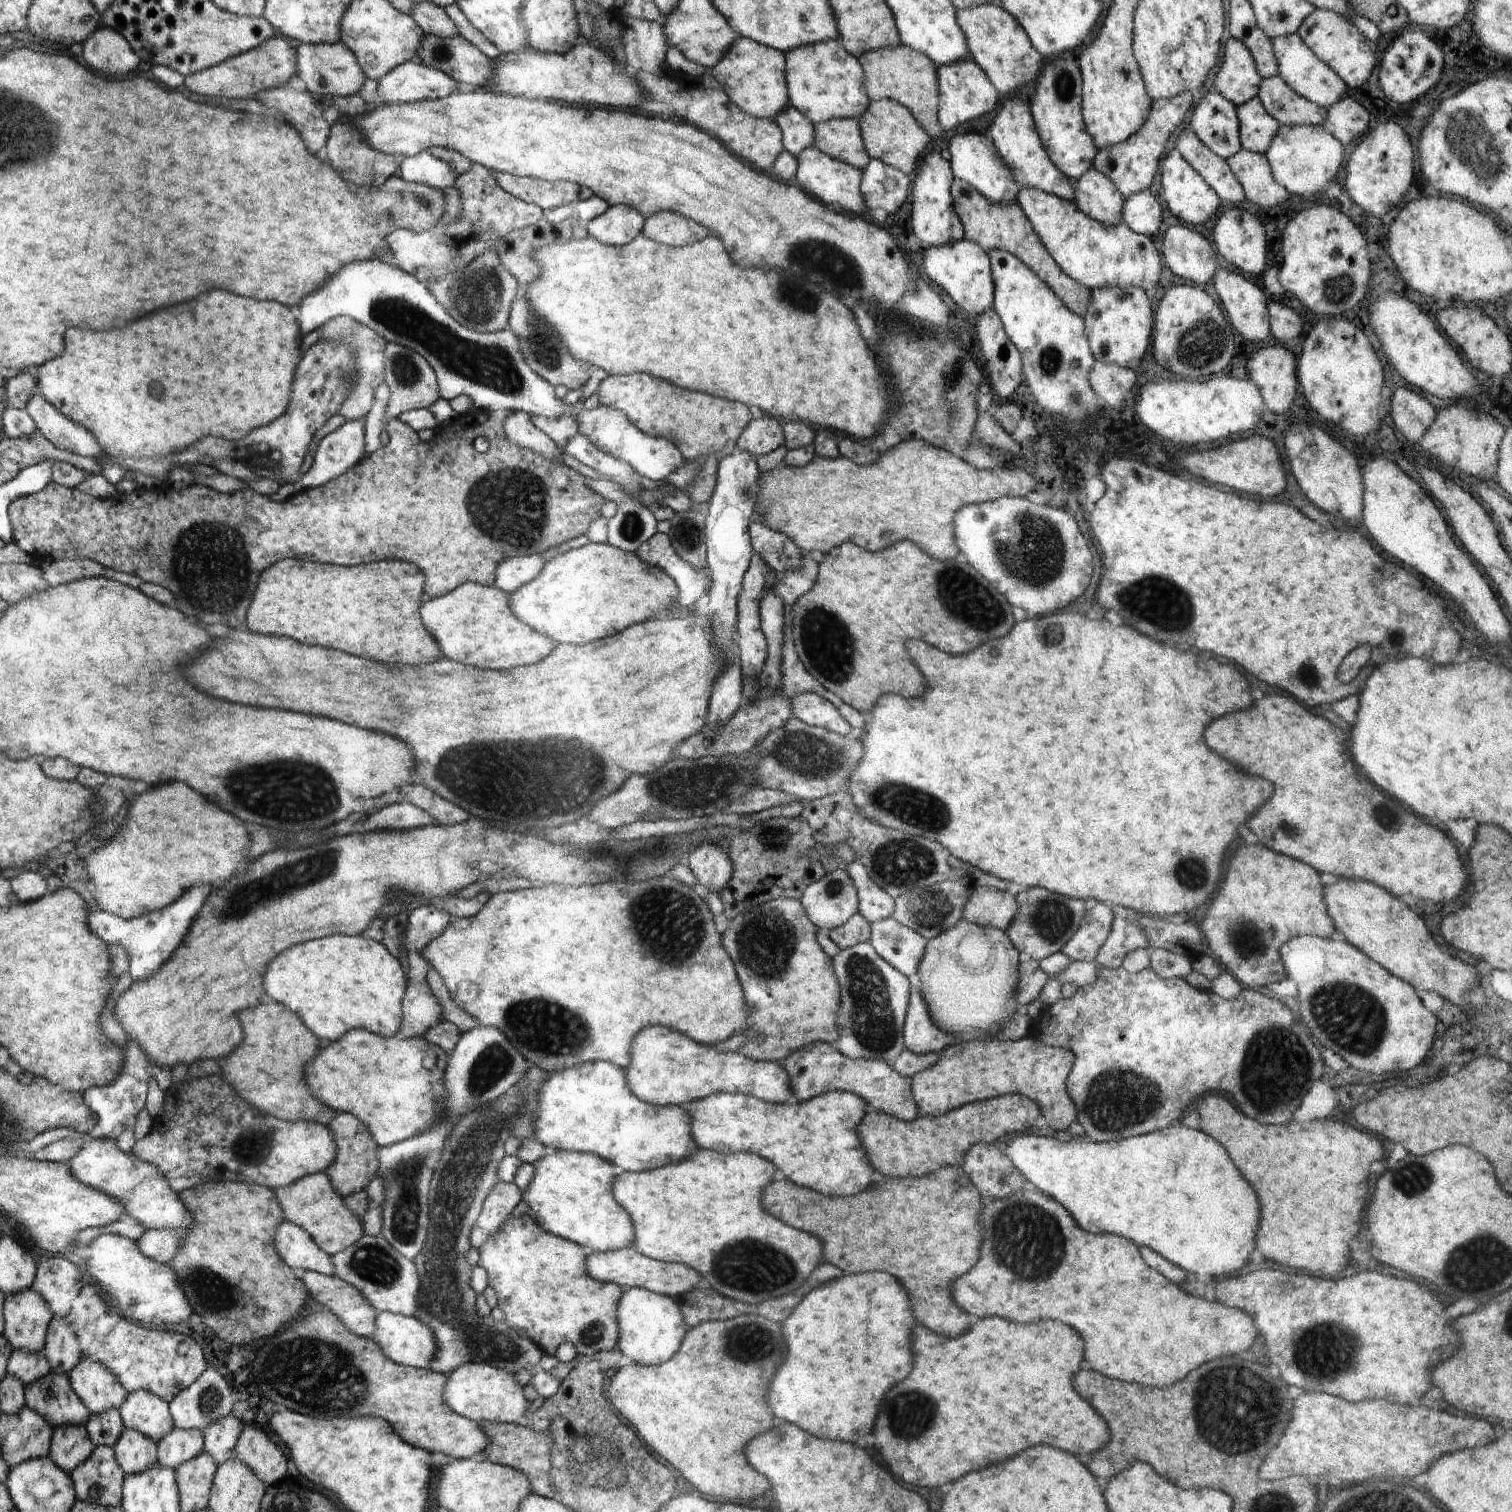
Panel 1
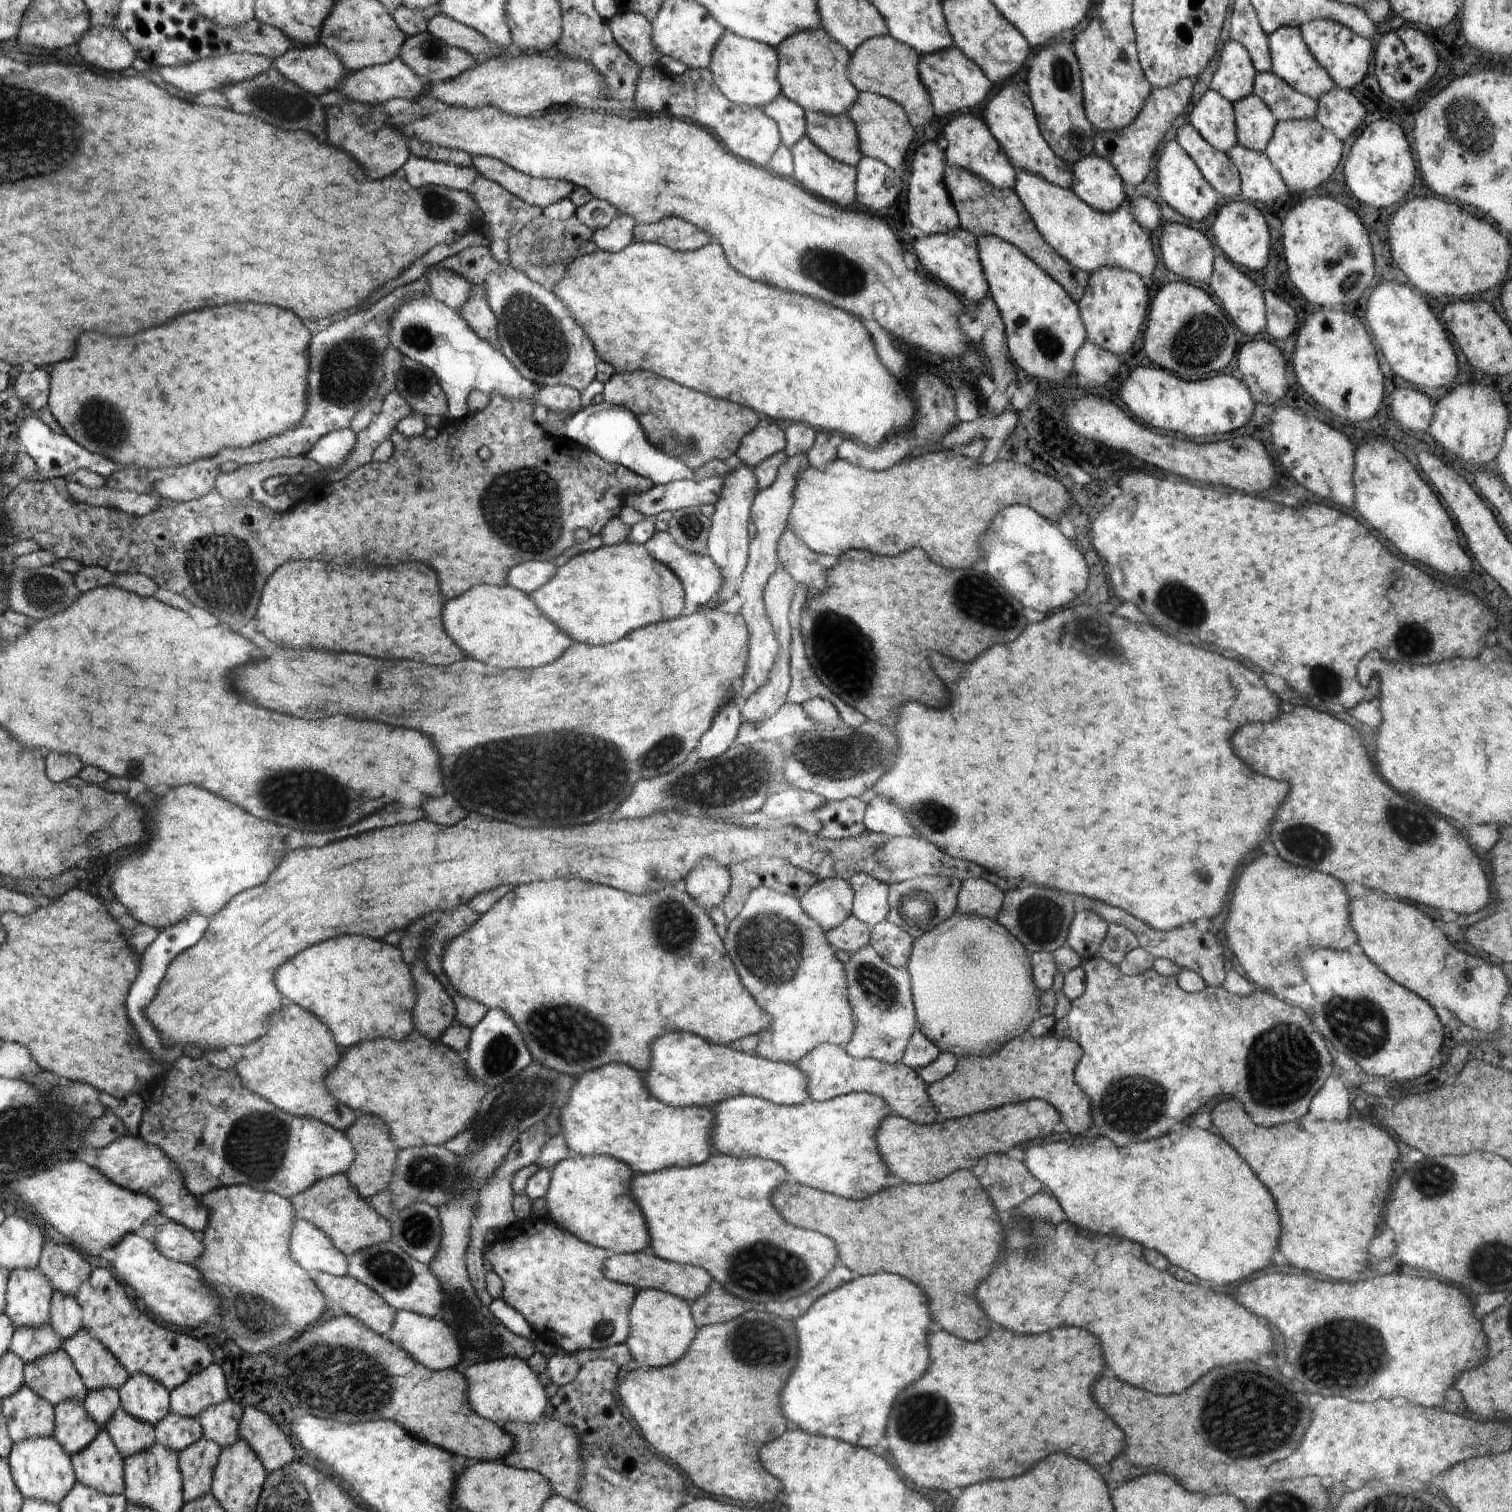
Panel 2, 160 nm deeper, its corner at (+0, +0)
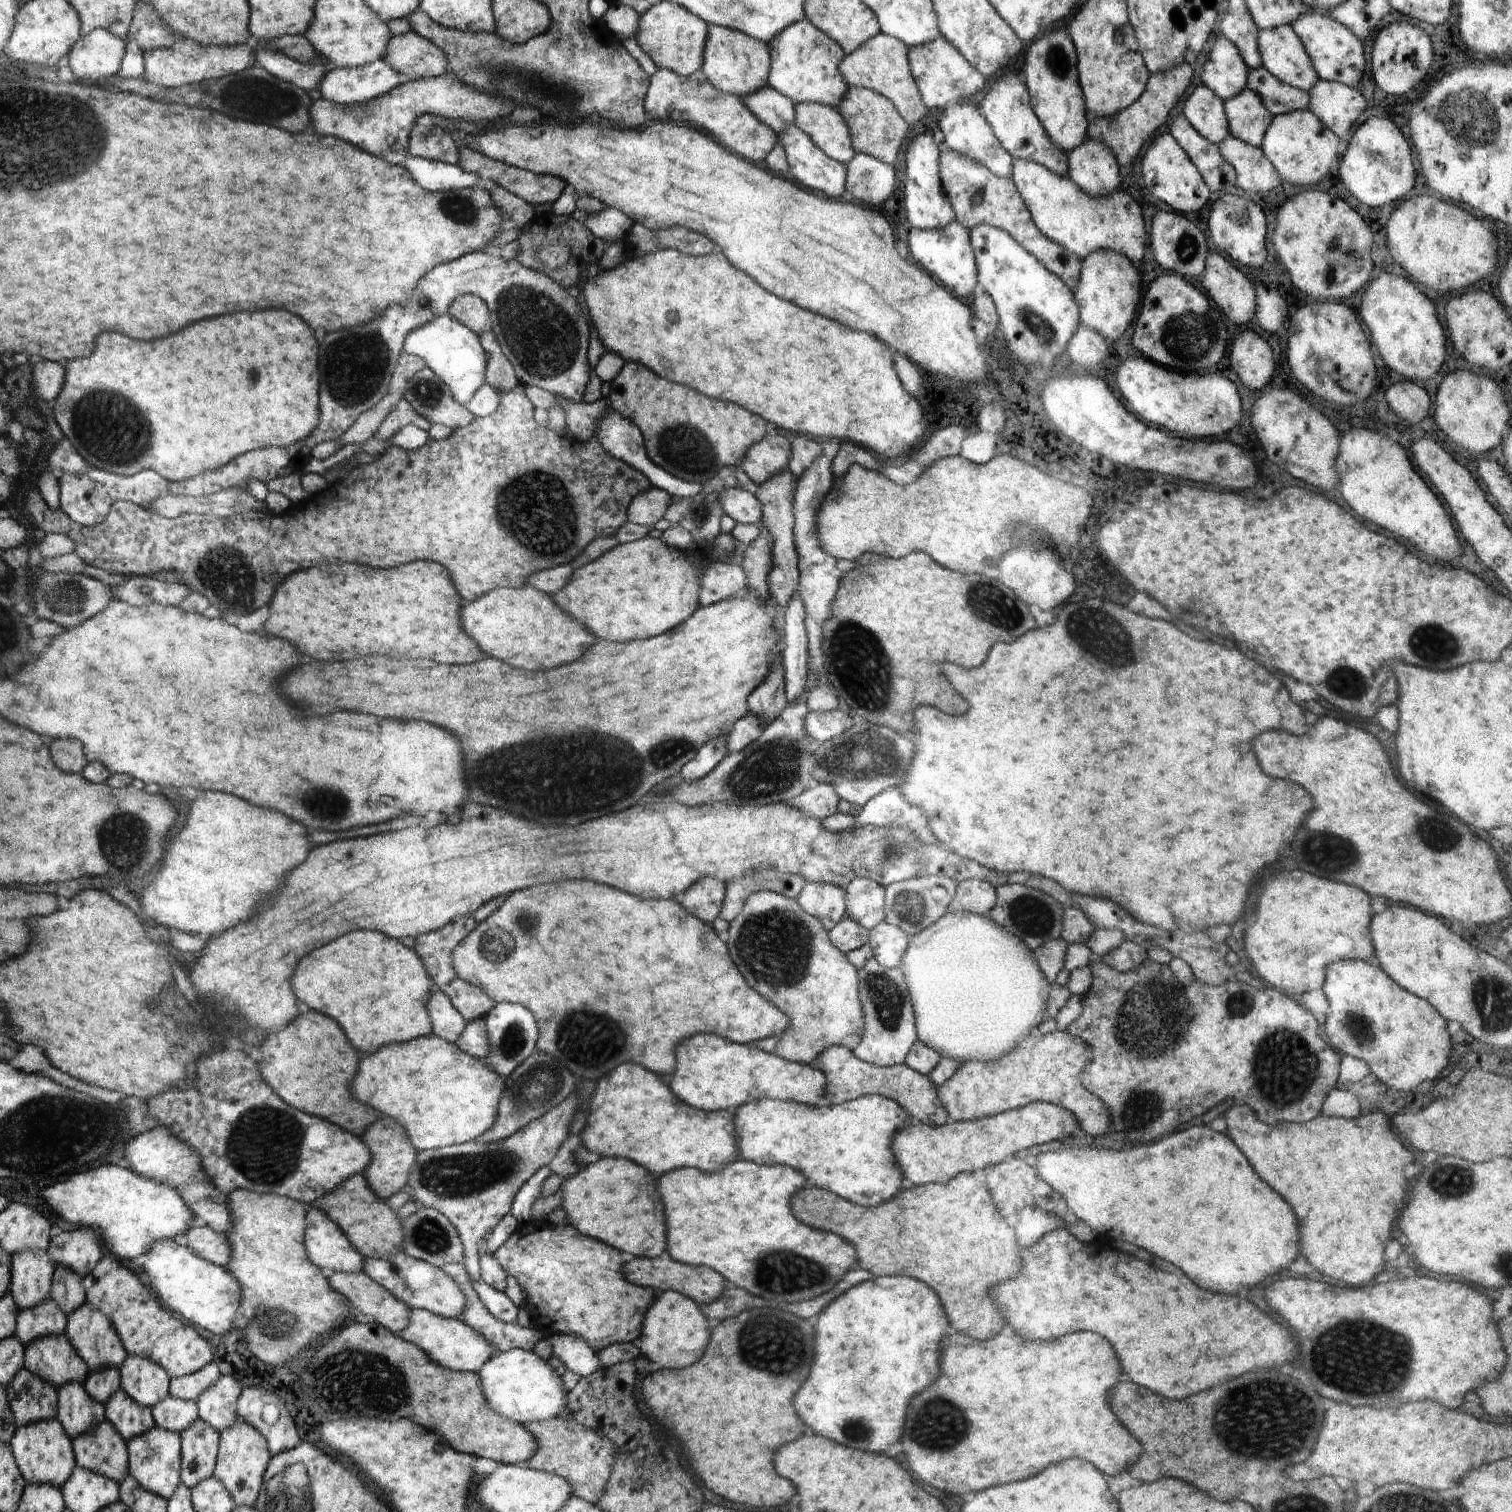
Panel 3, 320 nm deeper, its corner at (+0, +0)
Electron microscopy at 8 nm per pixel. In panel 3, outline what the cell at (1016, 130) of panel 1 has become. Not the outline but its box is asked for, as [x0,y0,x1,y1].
[977,72,1069,176]

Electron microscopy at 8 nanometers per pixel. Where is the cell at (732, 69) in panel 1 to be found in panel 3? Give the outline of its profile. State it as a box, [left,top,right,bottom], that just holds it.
[701,25,771,98]

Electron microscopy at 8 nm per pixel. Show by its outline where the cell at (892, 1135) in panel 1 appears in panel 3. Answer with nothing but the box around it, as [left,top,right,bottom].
[892,1104,1079,1185]

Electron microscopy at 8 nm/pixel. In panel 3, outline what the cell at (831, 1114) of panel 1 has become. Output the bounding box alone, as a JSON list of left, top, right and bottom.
[734,1095,913,1207]

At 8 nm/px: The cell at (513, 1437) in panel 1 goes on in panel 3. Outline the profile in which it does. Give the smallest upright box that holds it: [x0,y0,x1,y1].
[524,1416,617,1505]

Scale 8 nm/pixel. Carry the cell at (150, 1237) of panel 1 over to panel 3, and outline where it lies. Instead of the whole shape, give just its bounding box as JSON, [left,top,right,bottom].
[178,1225,233,1267]

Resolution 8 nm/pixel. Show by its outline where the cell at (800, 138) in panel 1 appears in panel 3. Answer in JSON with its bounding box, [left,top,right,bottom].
[741,85,795,134]

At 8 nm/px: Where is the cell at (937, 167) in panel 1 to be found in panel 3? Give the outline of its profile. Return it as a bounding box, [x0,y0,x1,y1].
[904,132,955,230]

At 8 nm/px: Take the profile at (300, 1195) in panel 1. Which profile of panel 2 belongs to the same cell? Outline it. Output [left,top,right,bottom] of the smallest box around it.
[289,1173,392,1257]

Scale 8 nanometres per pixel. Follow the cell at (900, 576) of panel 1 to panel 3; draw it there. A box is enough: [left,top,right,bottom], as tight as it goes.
[821,552,1037,735]

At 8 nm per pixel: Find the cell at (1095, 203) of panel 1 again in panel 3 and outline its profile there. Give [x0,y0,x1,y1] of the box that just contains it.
[1068,138,1123,197]

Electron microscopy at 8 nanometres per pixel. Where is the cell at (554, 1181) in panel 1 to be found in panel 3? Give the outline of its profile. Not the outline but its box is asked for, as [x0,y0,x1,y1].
[562,1157,666,1257]

